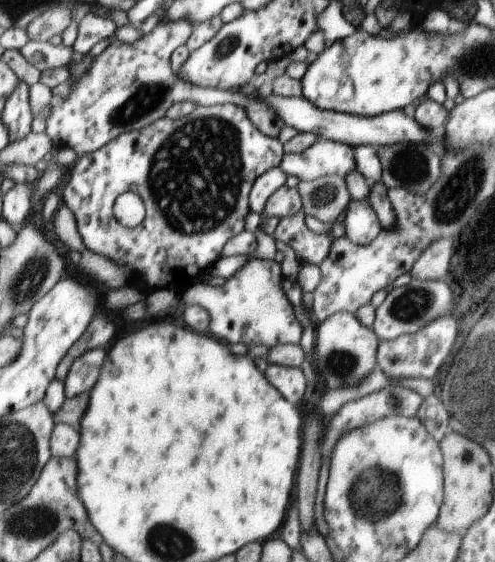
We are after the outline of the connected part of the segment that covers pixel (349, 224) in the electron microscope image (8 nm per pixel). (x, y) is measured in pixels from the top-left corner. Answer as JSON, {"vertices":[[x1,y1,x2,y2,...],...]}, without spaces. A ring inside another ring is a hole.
{"vertices":[[354,200,341,216,344,236,358,245,366,245,381,233,380,220,367,200]]}

